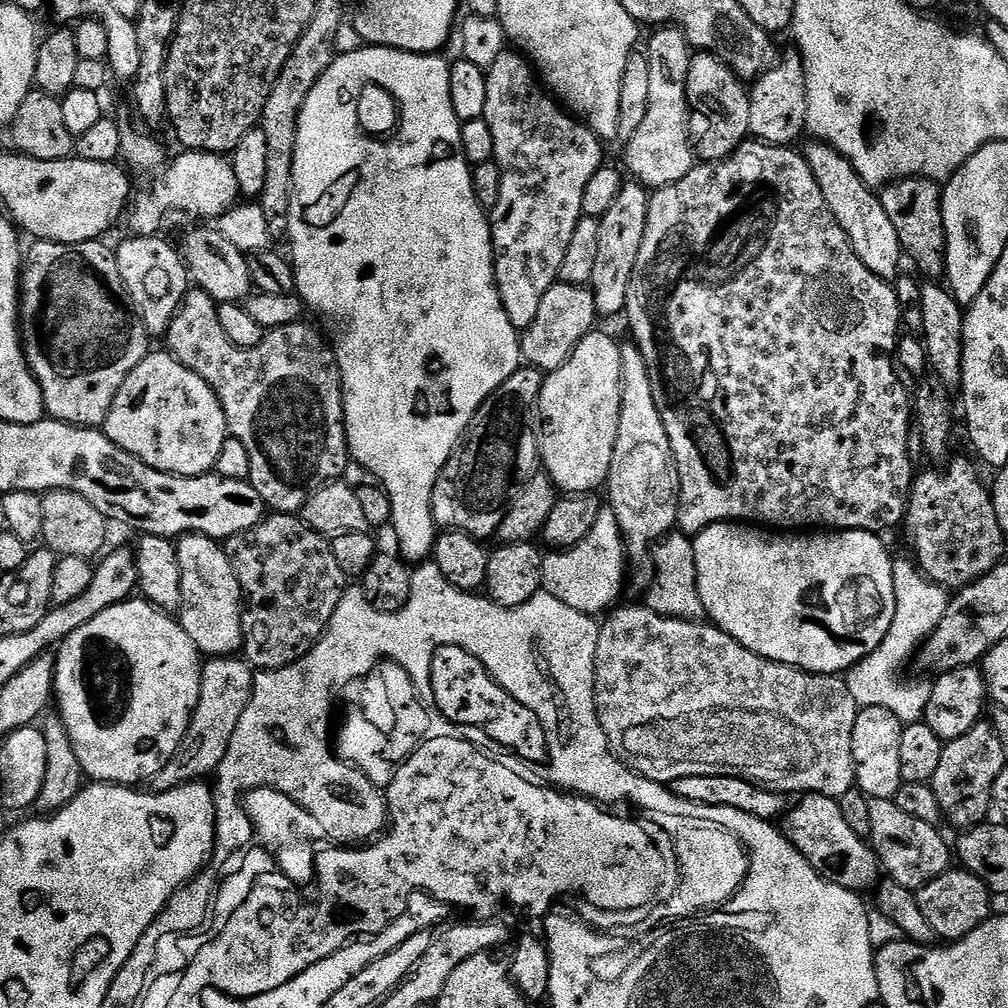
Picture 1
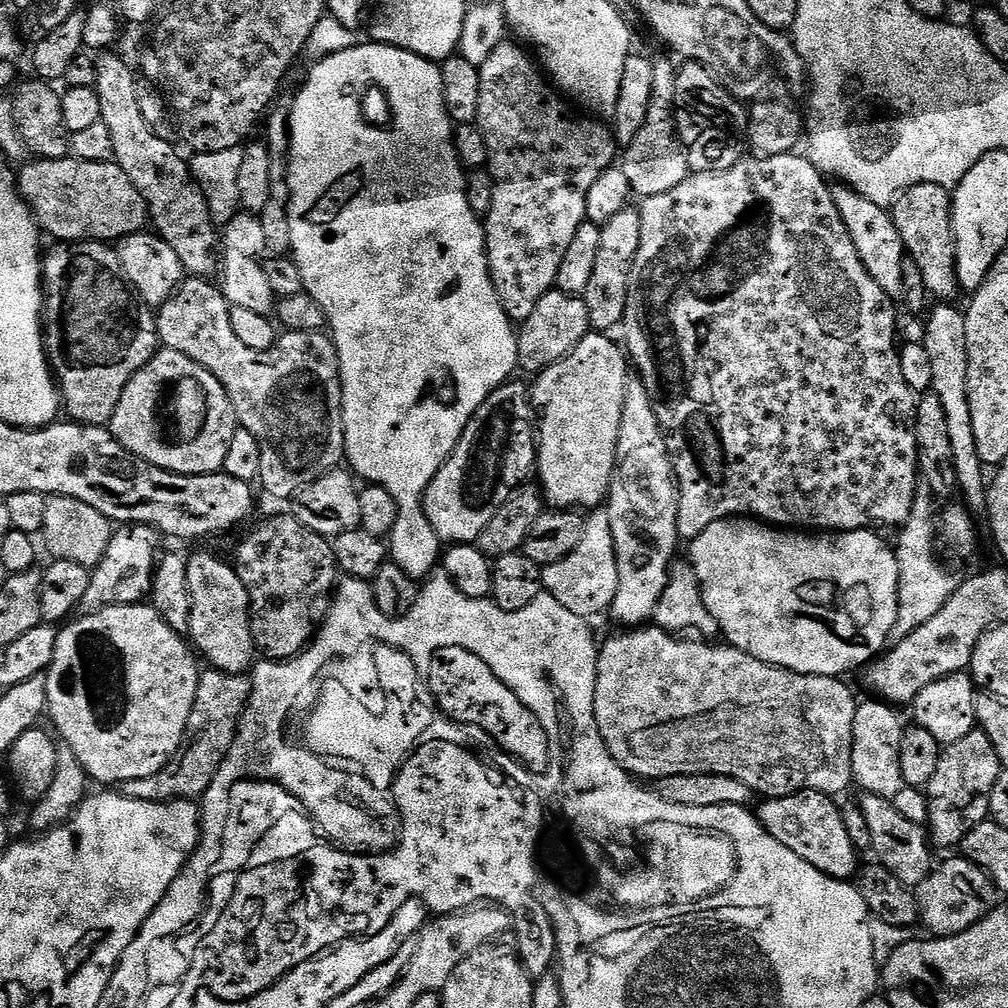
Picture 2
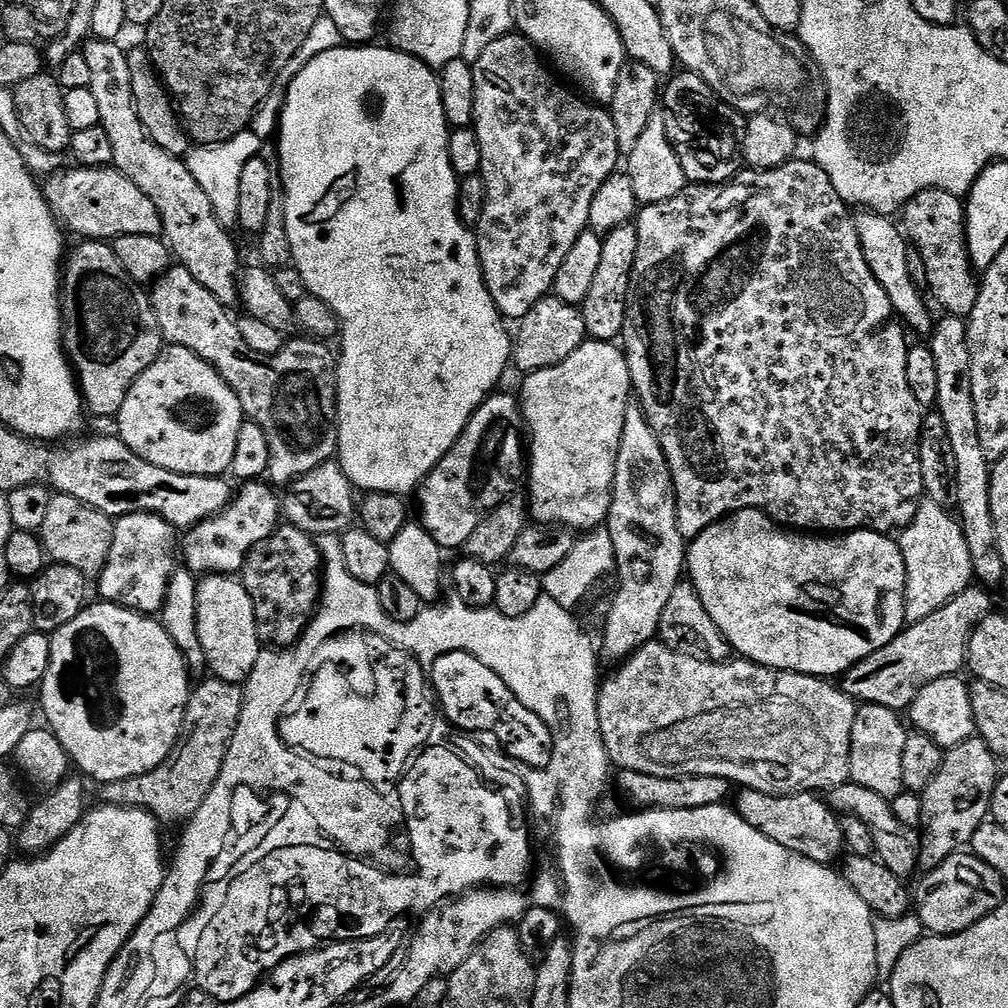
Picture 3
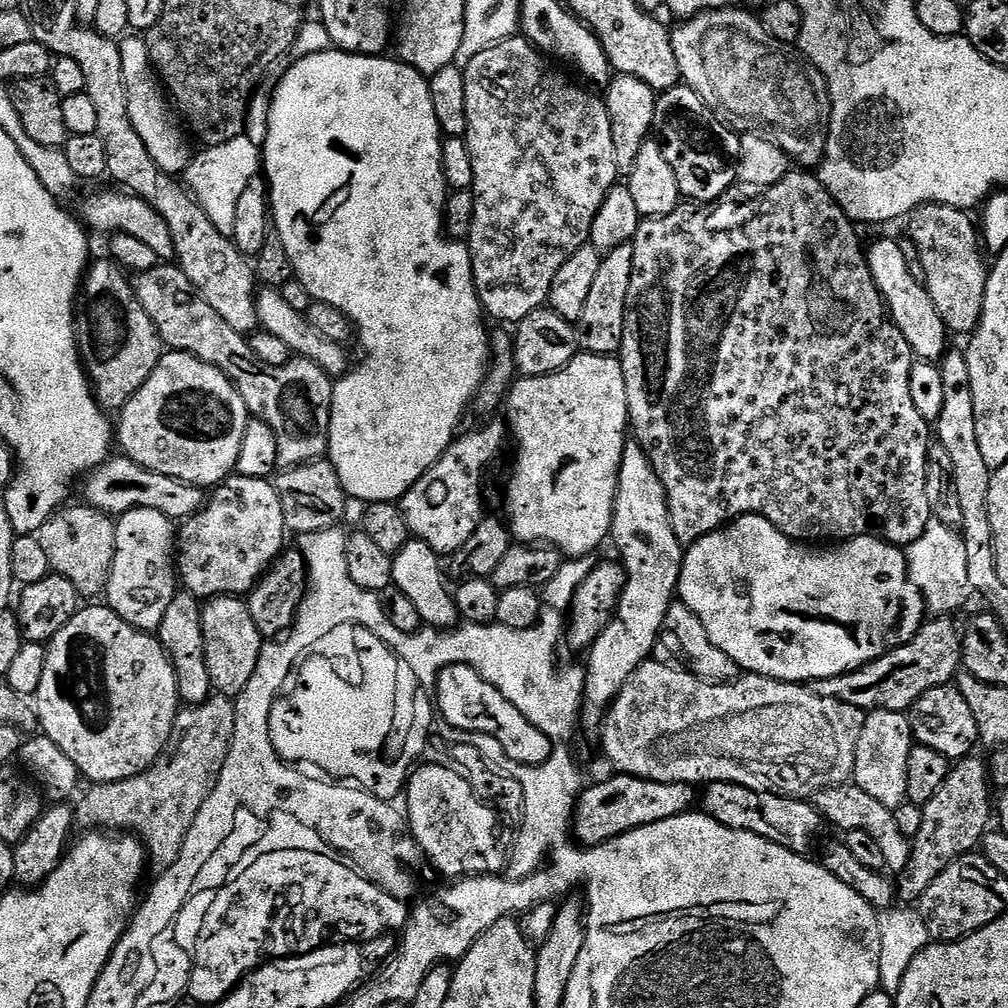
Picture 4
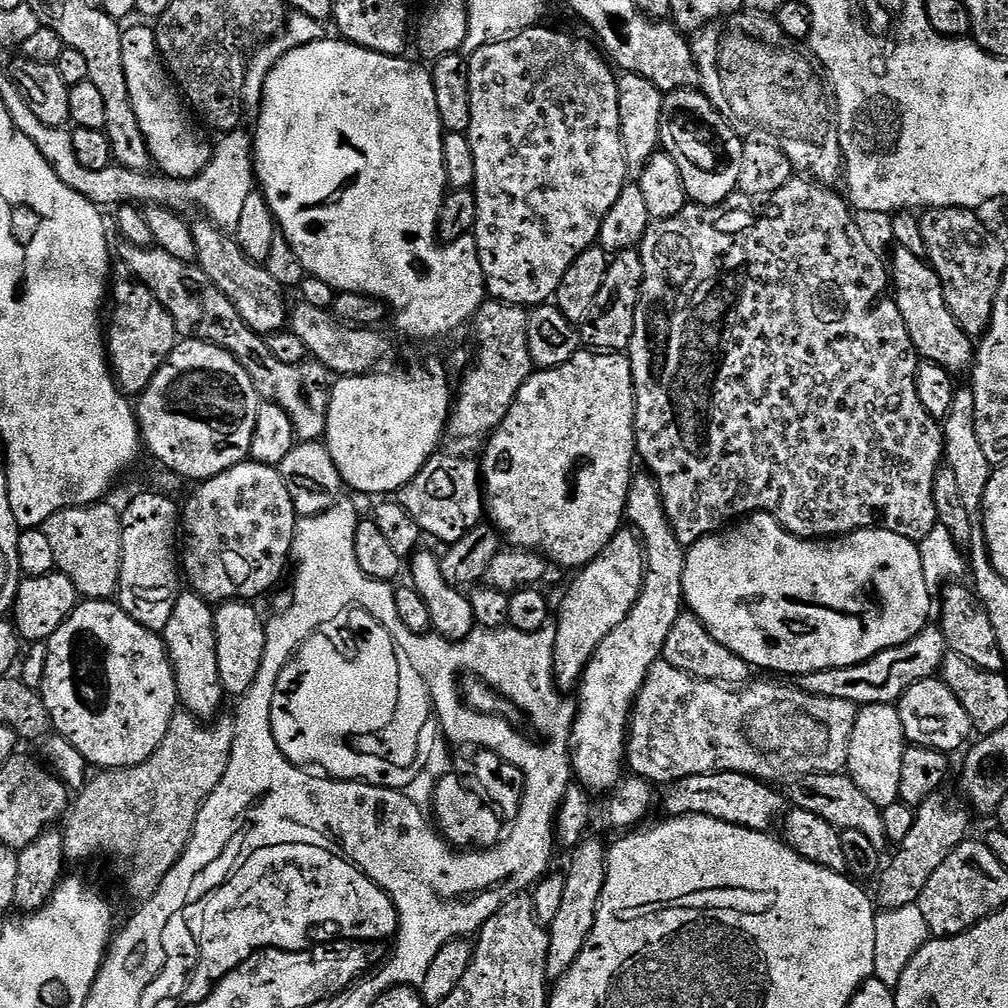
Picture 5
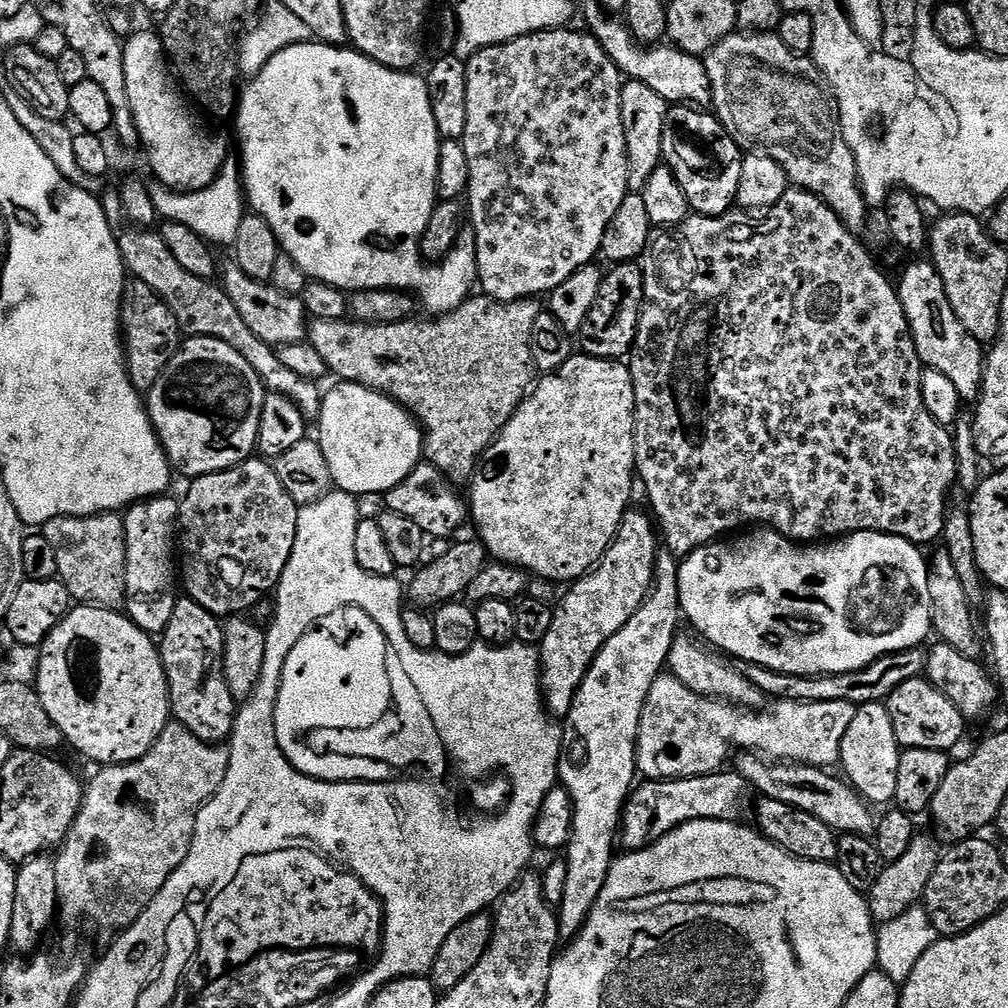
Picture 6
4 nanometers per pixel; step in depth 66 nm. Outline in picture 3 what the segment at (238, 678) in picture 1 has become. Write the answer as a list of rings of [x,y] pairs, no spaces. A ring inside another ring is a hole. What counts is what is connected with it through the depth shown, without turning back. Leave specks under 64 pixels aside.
[[[207,678],[191,689],[186,714],[176,748],[154,770],[138,774],[134,778],[103,785],[104,800],[125,808],[143,808],[155,816],[161,825],[180,824],[192,816],[206,802],[206,794],[214,790],[230,750],[230,742],[236,733],[238,718],[244,705],[244,689],[241,685]]]

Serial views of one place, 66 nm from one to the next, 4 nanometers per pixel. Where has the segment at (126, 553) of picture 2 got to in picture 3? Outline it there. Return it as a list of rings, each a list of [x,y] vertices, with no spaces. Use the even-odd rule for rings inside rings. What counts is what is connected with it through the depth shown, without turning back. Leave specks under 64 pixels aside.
[[[135,512],[119,517],[113,525],[107,564],[98,577],[99,596],[107,603],[120,604],[141,615],[155,615],[164,607],[169,582],[176,569],[174,548],[178,534],[172,524],[153,512]]]

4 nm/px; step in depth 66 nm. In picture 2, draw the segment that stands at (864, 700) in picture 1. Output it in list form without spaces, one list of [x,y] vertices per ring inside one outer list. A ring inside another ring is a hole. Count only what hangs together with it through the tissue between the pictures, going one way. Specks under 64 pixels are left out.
[[[921,481],[916,488],[910,518],[901,527],[897,544],[894,544],[899,570],[899,610],[893,637],[901,639],[938,614],[956,590],[959,581],[942,566],[938,553],[938,526],[936,523],[936,497],[933,487]],[[937,552],[937,554],[936,554]]]

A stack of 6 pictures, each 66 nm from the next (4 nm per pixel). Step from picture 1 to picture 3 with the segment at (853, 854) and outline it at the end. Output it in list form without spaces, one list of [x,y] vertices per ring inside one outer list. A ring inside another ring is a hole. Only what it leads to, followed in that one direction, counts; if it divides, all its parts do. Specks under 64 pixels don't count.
[[[740,788],[737,793],[734,810],[743,820],[750,822],[754,830],[778,842],[778,846],[786,846],[786,850],[820,864],[833,863],[832,860],[836,859],[840,852],[843,853],[845,842],[841,819],[825,799],[816,797],[819,795],[815,791],[775,796],[753,788]]]

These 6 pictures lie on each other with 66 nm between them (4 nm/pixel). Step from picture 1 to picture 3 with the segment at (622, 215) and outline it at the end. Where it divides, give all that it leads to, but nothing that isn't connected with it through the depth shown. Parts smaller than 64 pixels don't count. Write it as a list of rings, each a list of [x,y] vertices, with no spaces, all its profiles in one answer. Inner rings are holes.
[[[624,224],[618,230],[607,233],[603,237],[603,242],[602,259],[594,282],[590,286],[590,294],[586,294],[582,311],[586,330],[591,339],[616,342],[624,334],[624,323],[632,290],[632,271],[638,254],[638,234],[632,224]]]

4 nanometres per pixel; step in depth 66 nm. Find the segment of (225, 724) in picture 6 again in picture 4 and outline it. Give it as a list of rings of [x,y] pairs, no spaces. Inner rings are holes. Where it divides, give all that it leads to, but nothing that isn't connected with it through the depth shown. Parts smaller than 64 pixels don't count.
[[[191,590],[177,591],[158,627],[159,639],[168,649],[180,678],[180,698],[185,705],[200,704],[214,692],[212,670],[208,667],[204,613],[201,597]]]

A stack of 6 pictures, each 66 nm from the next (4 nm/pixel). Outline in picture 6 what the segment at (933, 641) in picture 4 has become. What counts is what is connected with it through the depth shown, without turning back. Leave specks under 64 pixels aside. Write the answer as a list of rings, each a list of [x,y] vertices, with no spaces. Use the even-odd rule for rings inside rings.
[[[923,647],[907,648],[901,652],[894,654],[886,654],[882,658],[878,658],[873,664],[867,664],[864,668],[859,668],[853,672],[843,672],[842,674],[834,674],[833,676],[803,676],[802,674],[782,674],[782,670],[770,670],[770,666],[762,666],[761,664],[745,663],[742,668],[744,677],[749,680],[758,690],[764,692],[765,697],[777,700],[796,700],[799,704],[806,702],[850,702],[854,705],[861,704],[878,704],[887,701],[888,695],[894,690],[898,690],[898,686],[902,686],[902,682],[910,682],[917,678],[923,677],[926,672],[926,652]]]

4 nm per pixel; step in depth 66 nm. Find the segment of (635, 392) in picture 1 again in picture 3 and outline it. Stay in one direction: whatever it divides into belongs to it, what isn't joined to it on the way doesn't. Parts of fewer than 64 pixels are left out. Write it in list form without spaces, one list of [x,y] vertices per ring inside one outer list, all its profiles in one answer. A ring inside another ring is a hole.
[[[629,406],[626,410],[626,422],[622,430],[622,442],[618,450],[618,462],[616,463],[616,473],[614,474],[614,486],[612,487],[612,505],[608,511],[608,519],[606,527],[613,539],[614,554],[616,555],[615,571],[620,574],[620,585],[616,588],[616,597],[612,600],[612,605],[608,608],[608,617],[604,620],[604,648],[602,644],[602,652],[609,656],[615,662],[623,662],[636,652],[640,647],[657,639],[660,631],[660,623],[662,622],[662,610],[666,610],[666,602],[670,602],[670,594],[674,594],[674,586],[678,586],[682,582],[682,577],[686,572],[686,541],[683,534],[678,530],[678,522],[680,519],[676,517],[676,491],[674,490],[674,482],[670,474],[670,466],[664,457],[662,446],[658,442],[658,438],[654,434],[654,430],[650,426],[650,422],[644,416],[643,408],[639,406]]]

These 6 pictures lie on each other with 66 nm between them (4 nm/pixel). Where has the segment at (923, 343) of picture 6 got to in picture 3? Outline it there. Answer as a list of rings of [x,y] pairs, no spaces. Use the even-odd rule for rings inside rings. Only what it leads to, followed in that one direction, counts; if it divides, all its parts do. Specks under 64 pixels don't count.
[[[867,210],[861,211],[859,215],[855,217],[855,221],[856,229],[860,235],[860,241],[862,242],[862,250],[866,254],[866,262],[870,266],[870,270],[874,274],[874,278],[878,278],[878,282],[882,286],[882,290],[886,290],[886,294],[892,303],[893,313],[895,313],[895,315],[899,317],[899,319],[903,321],[911,331],[913,328],[916,332],[924,332],[924,334],[931,333],[934,327],[934,316],[931,316],[931,314],[928,313],[928,308],[924,305],[925,293],[922,291],[922,288],[922,293],[920,293],[920,288],[916,285],[915,278],[912,277],[912,268],[908,265],[910,244],[906,239],[905,233],[898,227],[897,221],[895,224],[895,219],[882,216],[878,212],[869,212]]]

